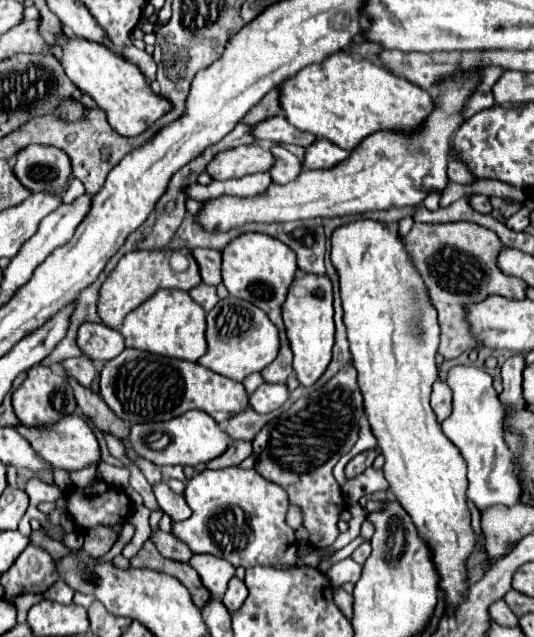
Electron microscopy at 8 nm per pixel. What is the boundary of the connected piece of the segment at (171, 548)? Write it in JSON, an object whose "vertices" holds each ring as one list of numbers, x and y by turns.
{"vertices":[[162,530,152,532,150,540,156,542,156,548,160,550,160,554,162,554,164,558,180,560,180,562,188,562,190,556,192,556,192,552,186,548,184,542,176,540,172,534,166,534,166,532,162,532]]}

